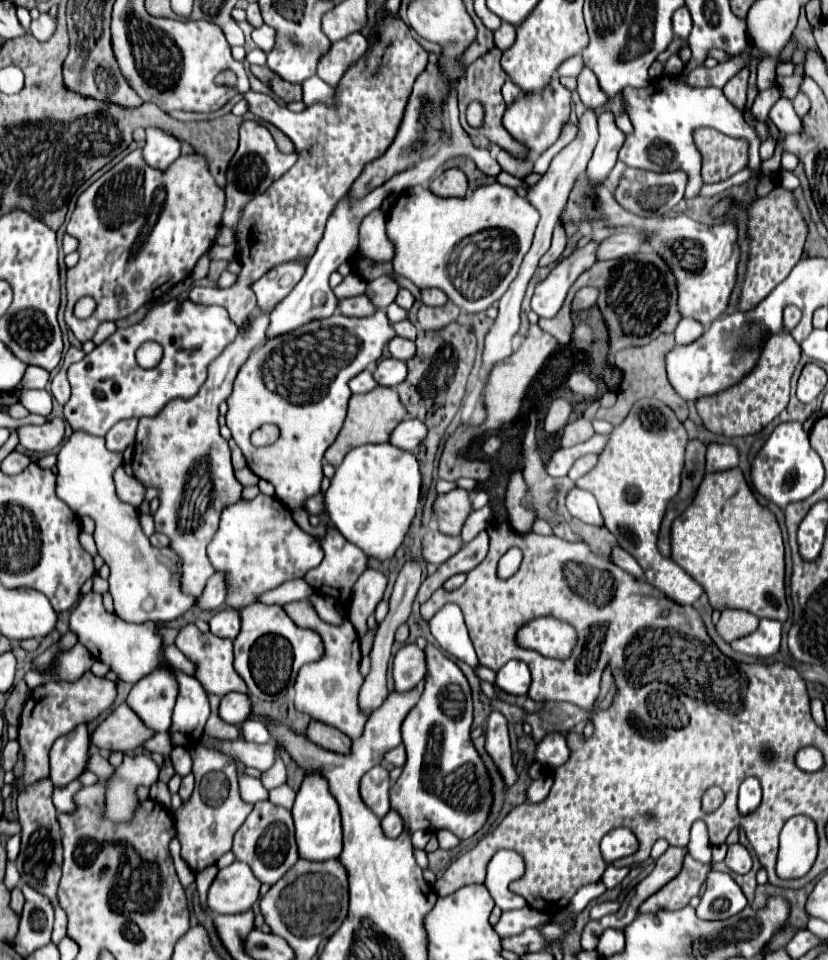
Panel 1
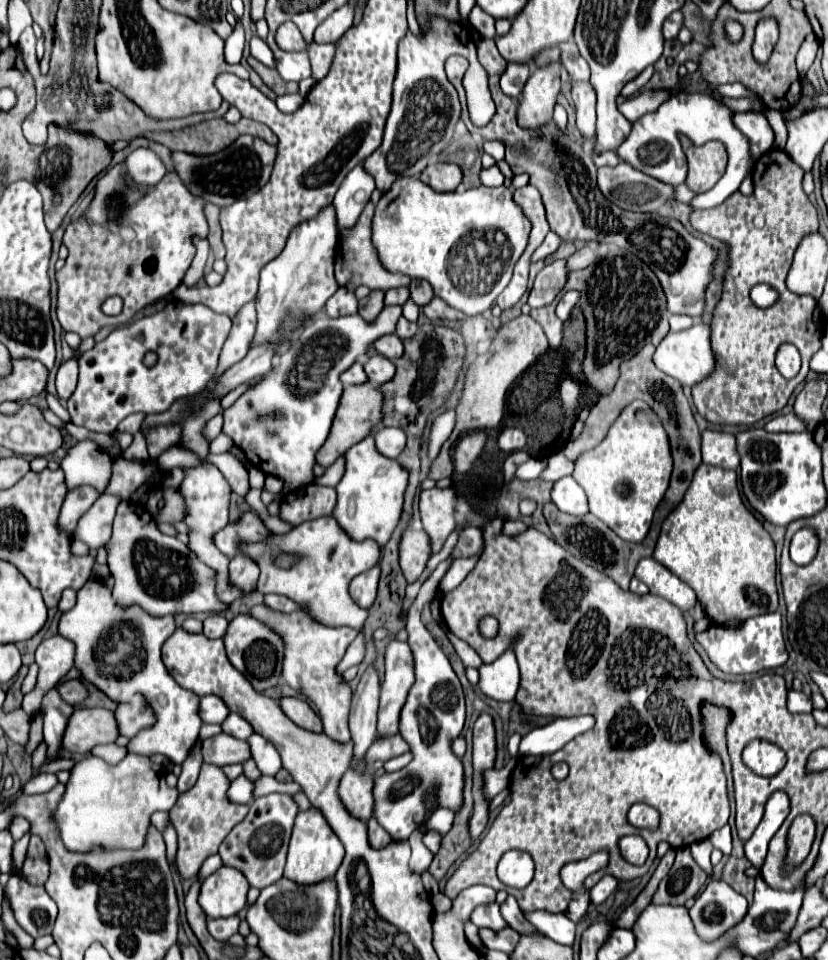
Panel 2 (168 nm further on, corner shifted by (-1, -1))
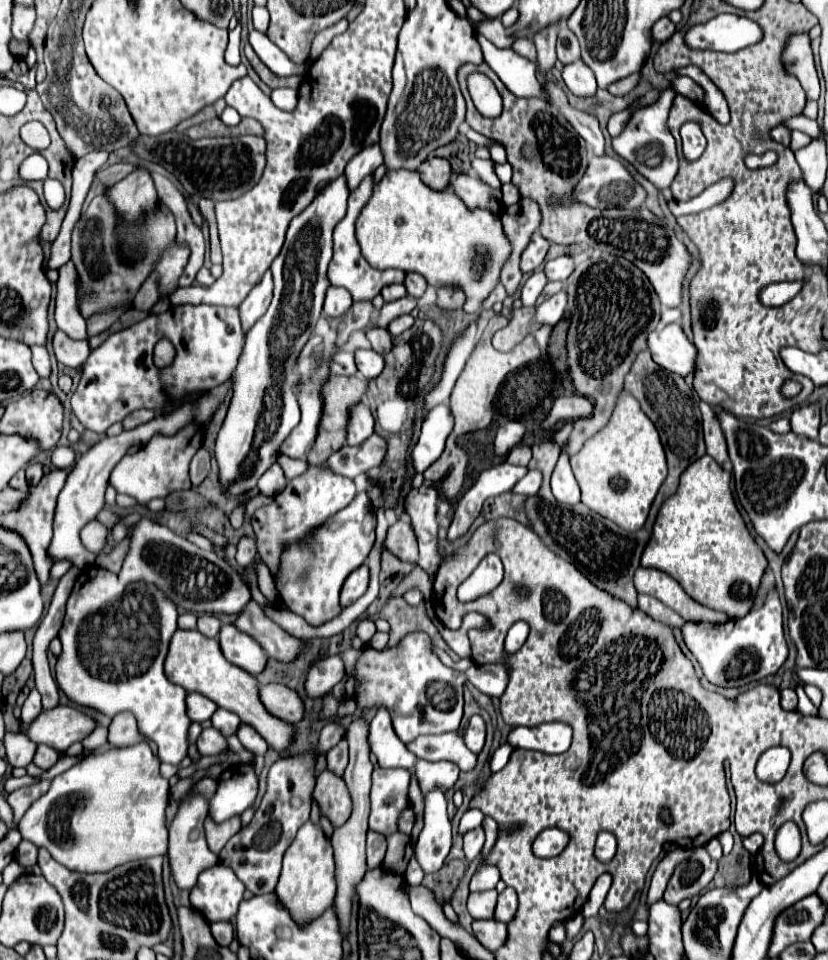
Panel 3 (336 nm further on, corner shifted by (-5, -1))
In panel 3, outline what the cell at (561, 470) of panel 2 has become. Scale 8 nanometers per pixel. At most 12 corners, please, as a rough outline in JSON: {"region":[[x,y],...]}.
{"region":[[528,471],[512,493],[534,495],[540,489],[540,471]]}

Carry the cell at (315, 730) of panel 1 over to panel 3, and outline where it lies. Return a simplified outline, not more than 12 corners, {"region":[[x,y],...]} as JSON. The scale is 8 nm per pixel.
{"region":[[280,683],[260,685],[268,713],[296,723],[304,713],[296,691]]}

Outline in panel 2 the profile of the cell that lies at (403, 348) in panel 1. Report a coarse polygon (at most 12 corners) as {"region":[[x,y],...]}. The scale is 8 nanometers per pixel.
{"region":[[384,335],[374,343],[380,355],[392,361],[404,355],[398,335]]}

